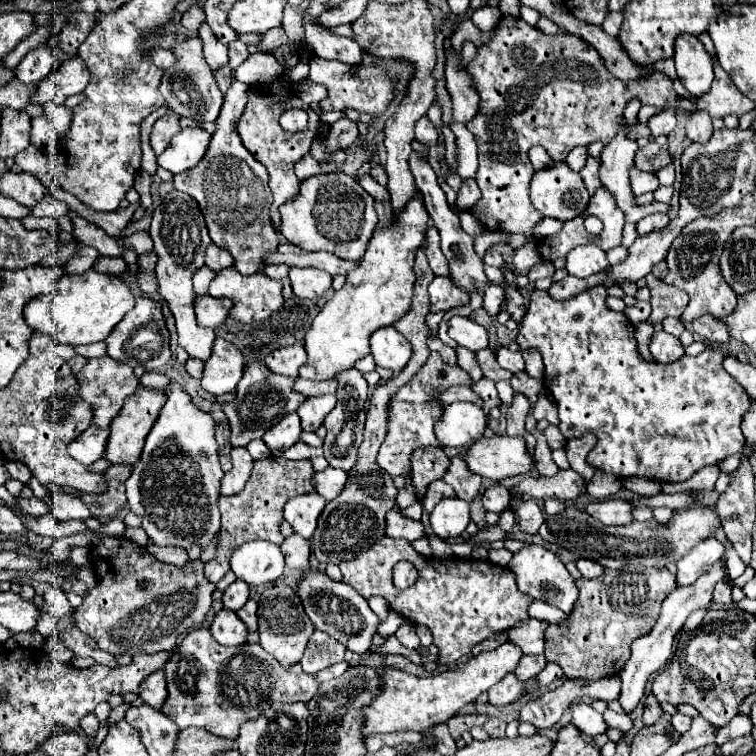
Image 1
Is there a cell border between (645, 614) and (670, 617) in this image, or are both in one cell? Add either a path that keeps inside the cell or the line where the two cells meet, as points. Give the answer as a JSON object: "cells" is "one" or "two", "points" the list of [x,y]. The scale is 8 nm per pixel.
{"cells":"two","points":[[631,651],[631,645],[636,641],[636,638],[644,637],[650,633],[650,630],[653,630],[658,614],[661,614],[662,602],[678,586]]}

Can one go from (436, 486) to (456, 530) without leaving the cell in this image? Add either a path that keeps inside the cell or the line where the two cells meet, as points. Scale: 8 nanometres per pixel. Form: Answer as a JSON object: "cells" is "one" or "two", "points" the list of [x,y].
{"cells":"two","points":[[430,514],[433,512],[433,509],[435,509],[439,501],[442,501],[446,498],[455,498],[456,496]]}

